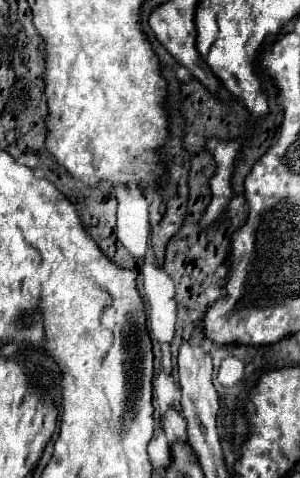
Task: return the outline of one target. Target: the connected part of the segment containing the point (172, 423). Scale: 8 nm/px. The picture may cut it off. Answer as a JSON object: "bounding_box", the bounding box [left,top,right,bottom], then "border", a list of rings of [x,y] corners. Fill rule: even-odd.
{"bounding_box":[160,407,186,443],"border":[[[168,407],[168,411],[162,415],[160,423],[168,437],[168,443],[172,443],[176,439],[186,439],[186,421],[174,407]]]}

